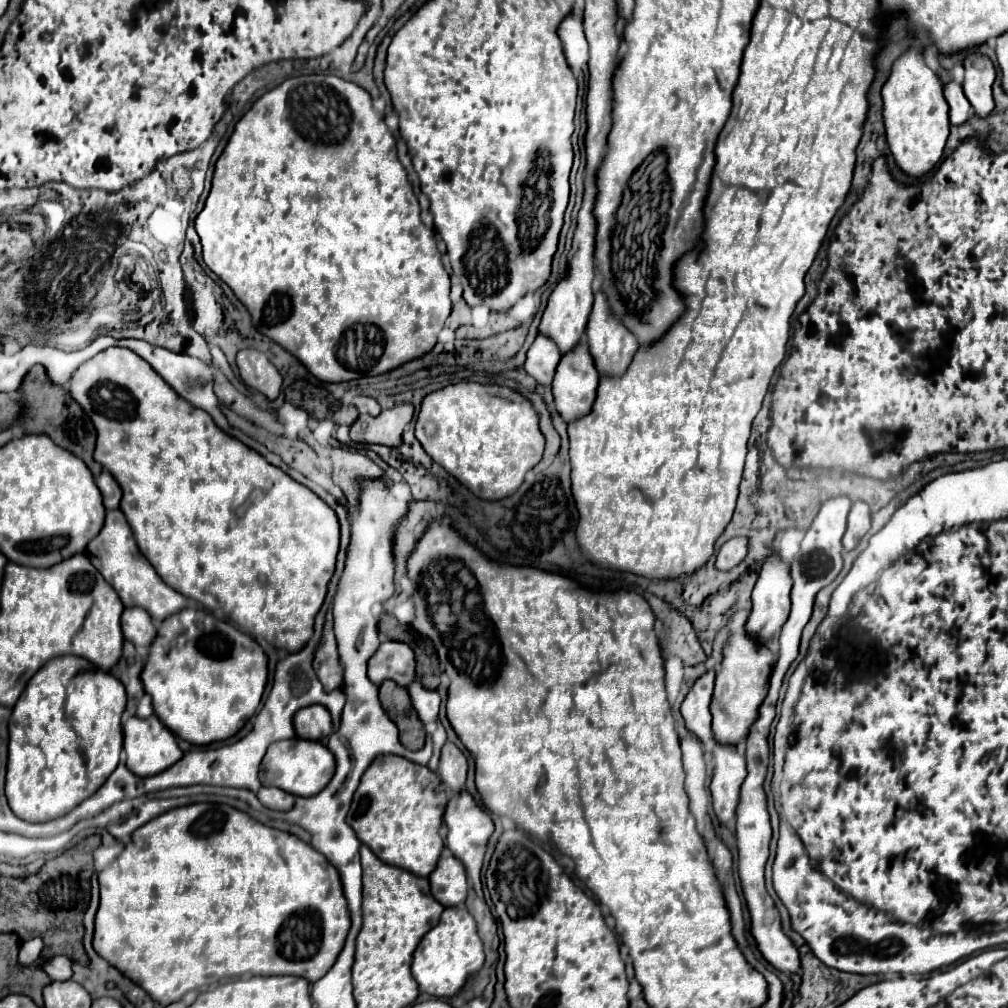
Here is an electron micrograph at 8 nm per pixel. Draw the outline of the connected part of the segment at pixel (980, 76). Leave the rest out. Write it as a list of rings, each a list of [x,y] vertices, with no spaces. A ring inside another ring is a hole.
[[[980,53],[968,55],[964,61],[964,69],[966,69],[966,75],[962,81],[964,95],[970,101],[974,115],[984,119],[994,109],[992,83],[996,79],[996,69],[992,61]]]

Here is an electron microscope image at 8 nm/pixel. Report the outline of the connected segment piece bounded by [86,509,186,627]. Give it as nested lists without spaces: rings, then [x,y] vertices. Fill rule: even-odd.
[[[120,509],[106,513],[104,527],[88,543],[86,555],[92,561],[92,565],[100,571],[100,575],[104,575],[106,583],[110,583],[114,587],[114,591],[120,595],[120,601],[124,603],[124,607],[142,607],[142,609],[146,609],[148,615],[152,615],[152,623],[156,623],[156,627],[168,615],[184,609],[184,603],[186,603],[184,595],[180,595],[178,591],[172,591],[172,587],[168,587],[156,575],[156,571],[148,563],[148,559],[144,559],[144,555],[140,555],[140,549],[136,547],[132,529],[128,527],[128,521],[124,519],[124,513]]]

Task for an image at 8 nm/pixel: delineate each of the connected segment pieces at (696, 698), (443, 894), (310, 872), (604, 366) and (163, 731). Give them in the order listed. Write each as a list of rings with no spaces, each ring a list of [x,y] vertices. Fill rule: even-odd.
[[[714,671],[704,673],[682,703],[682,717],[686,729],[696,735],[702,743],[712,739],[712,715],[710,715],[710,699],[714,689]]]
[[[456,857],[440,859],[432,875],[428,875],[432,897],[444,907],[458,907],[466,901],[466,869]]]
[[[196,803],[186,807],[176,807],[166,811],[164,815],[148,821],[144,827],[138,827],[132,833],[130,843],[124,847],[118,859],[114,859],[106,869],[98,873],[100,883],[100,907],[94,919],[94,939],[92,945],[96,953],[104,957],[112,967],[116,967],[122,975],[128,975],[132,983],[144,987],[148,995],[160,1005],[170,1005],[178,1001],[184,993],[192,989],[200,989],[204,985],[212,985],[222,977],[238,977],[238,975],[296,975],[314,983],[326,975],[326,971],[334,965],[340,949],[344,947],[344,939],[350,929],[350,917],[346,899],[342,893],[340,875],[332,863],[316,849],[300,841],[298,837],[266,827],[254,821],[248,813],[242,813],[230,805],[218,803]]]
[[[602,291],[596,293],[596,299],[594,299],[594,307],[592,307],[592,313],[590,313],[590,319],[586,325],[586,341],[590,345],[590,353],[596,361],[596,369],[606,375],[622,375],[638,349],[638,339],[612,313],[610,303]]]
[[[156,715],[148,717],[148,719],[130,717],[124,723],[122,733],[124,733],[126,763],[134,775],[140,775],[140,777],[156,775],[156,773],[172,767],[172,763],[176,763],[176,759],[182,759],[182,751],[178,749],[174,735],[160,723],[160,719],[156,719]]]

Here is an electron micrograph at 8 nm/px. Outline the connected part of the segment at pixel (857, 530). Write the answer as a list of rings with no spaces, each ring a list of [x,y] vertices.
[[[856,501],[848,513],[848,529],[842,539],[844,549],[852,551],[858,545],[858,541],[866,535],[868,527],[870,527],[870,507],[862,501]]]

